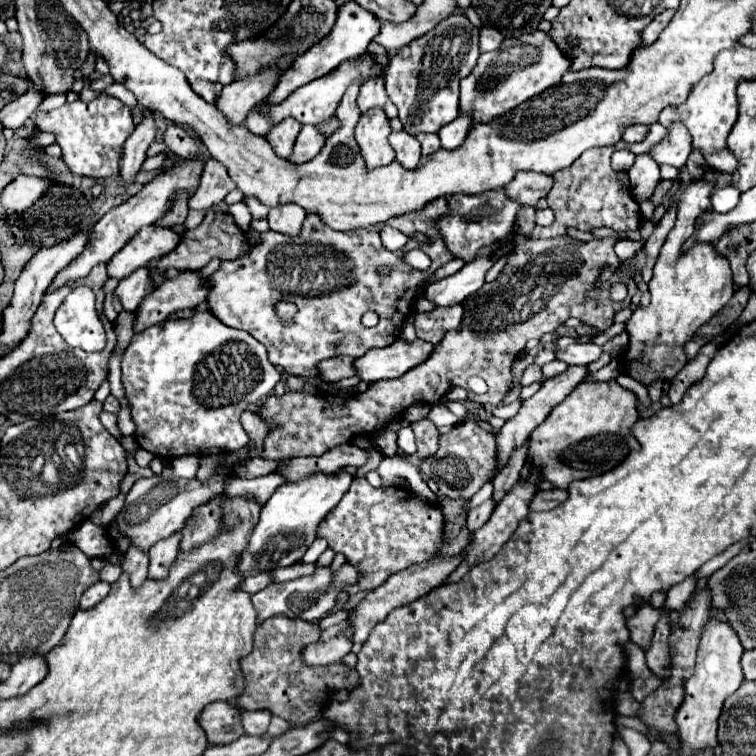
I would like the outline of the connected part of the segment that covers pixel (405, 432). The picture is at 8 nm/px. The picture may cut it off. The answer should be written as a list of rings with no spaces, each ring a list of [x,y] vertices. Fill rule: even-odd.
[[[405,426],[397,432],[397,444],[405,454],[415,454],[415,450],[417,450],[415,448],[415,438],[413,438],[413,430],[409,426]]]

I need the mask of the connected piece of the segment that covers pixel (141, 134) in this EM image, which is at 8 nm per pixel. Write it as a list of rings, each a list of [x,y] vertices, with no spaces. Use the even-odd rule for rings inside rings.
[[[141,110],[141,122],[135,126],[133,134],[125,140],[123,146],[123,156],[121,156],[121,174],[119,178],[127,184],[135,178],[135,174],[139,172],[143,160],[145,160],[145,152],[151,146],[151,142],[155,140],[155,114],[153,110]]]

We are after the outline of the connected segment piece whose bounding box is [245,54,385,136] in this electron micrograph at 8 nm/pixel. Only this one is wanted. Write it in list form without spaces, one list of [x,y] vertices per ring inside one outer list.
[[[365,54],[365,56],[351,58],[349,62],[341,62],[341,66],[339,66],[337,70],[333,70],[333,72],[329,72],[327,76],[317,78],[317,80],[313,80],[313,82],[301,86],[301,88],[297,88],[285,102],[273,106],[273,108],[271,108],[271,120],[263,118],[263,116],[259,114],[259,110],[253,108],[253,110],[249,112],[249,116],[247,116],[247,120],[245,120],[245,126],[247,126],[253,134],[257,134],[257,136],[265,136],[265,134],[271,130],[271,126],[279,124],[283,118],[289,118],[289,116],[295,118],[295,120],[299,120],[301,124],[313,124],[313,126],[317,126],[317,124],[321,124],[321,122],[329,122],[329,118],[333,118],[333,114],[335,114],[335,110],[337,110],[337,106],[339,106],[345,90],[347,90],[355,80],[365,82],[365,80],[369,80],[369,78],[381,78],[381,76],[385,74],[383,70],[385,70],[385,68],[383,68],[381,64],[375,64],[375,62],[373,62],[373,54]]]

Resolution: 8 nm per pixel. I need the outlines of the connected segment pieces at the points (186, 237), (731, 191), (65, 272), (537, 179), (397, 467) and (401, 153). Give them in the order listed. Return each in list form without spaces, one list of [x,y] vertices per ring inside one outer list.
[[[209,210],[203,218],[203,222],[195,228],[195,230],[185,230],[183,236],[181,236],[181,242],[175,246],[175,250],[171,250],[169,254],[165,254],[161,260],[157,260],[155,264],[155,272],[157,274],[163,274],[167,272],[169,268],[177,268],[181,272],[185,270],[191,270],[191,272],[197,272],[201,270],[203,266],[207,266],[213,258],[219,258],[219,260],[237,260],[241,256],[247,256],[249,254],[249,248],[247,248],[247,236],[245,232],[235,224],[233,216],[227,214],[227,212],[215,212],[215,210]]]
[[[727,186],[727,188],[719,188],[715,190],[715,194],[711,196],[711,204],[715,212],[729,212],[737,206],[739,202],[739,194],[741,190],[737,190],[735,186]]]
[[[189,160],[189,162],[183,162],[181,166],[173,168],[173,170],[167,170],[165,174],[159,174],[157,178],[153,178],[149,184],[143,186],[143,190],[139,190],[135,196],[131,196],[127,202],[123,202],[121,206],[115,206],[111,208],[91,230],[89,234],[89,240],[85,244],[85,250],[83,254],[79,254],[69,266],[65,266],[53,280],[53,284],[49,286],[49,290],[55,290],[57,286],[65,286],[65,284],[71,284],[75,282],[77,278],[85,278],[89,276],[89,272],[93,270],[93,266],[97,266],[99,262],[109,262],[143,226],[147,224],[153,224],[157,222],[169,208],[169,202],[173,200],[175,192],[181,188],[181,190],[187,190],[189,194],[193,194],[199,186],[199,176],[201,176],[201,170],[203,170],[203,160]]]
[[[521,172],[517,174],[517,178],[513,178],[513,182],[509,182],[509,186],[503,186],[503,190],[519,206],[535,208],[537,202],[543,196],[547,196],[547,192],[551,190],[551,184],[553,184],[553,178],[547,174]]]
[[[397,452],[395,456],[385,456],[377,468],[381,480],[383,480],[383,486],[391,486],[395,484],[397,478],[403,478],[409,482],[411,490],[425,502],[435,502],[435,494],[429,490],[429,486],[423,482],[421,474],[419,474],[419,468],[415,464],[409,462],[409,458],[405,458],[401,452]]]
[[[391,132],[389,144],[393,146],[393,150],[397,154],[397,162],[403,168],[415,168],[417,166],[419,158],[421,158],[421,144],[417,142],[415,136],[411,136],[407,132]]]

